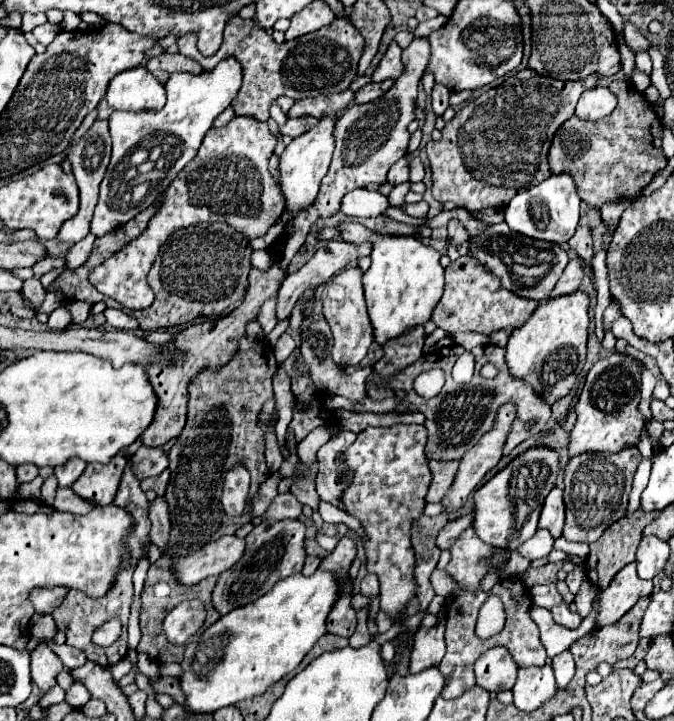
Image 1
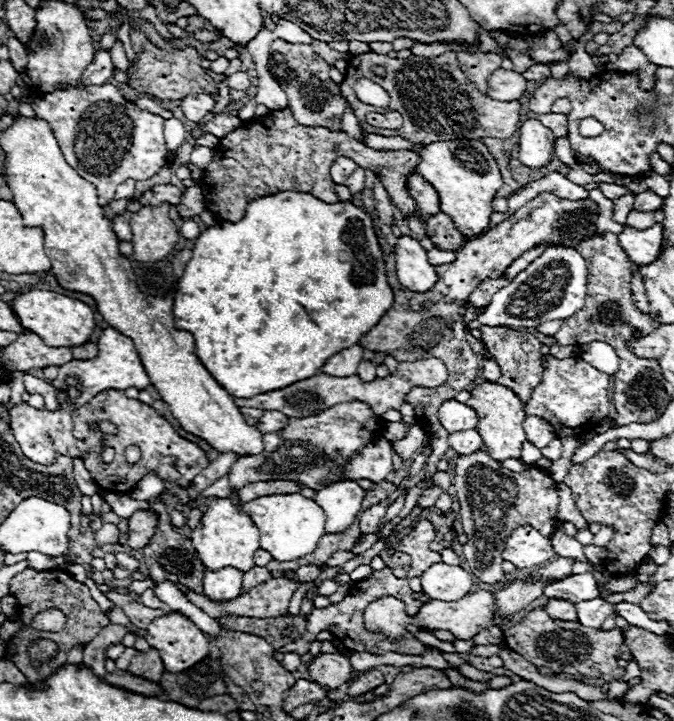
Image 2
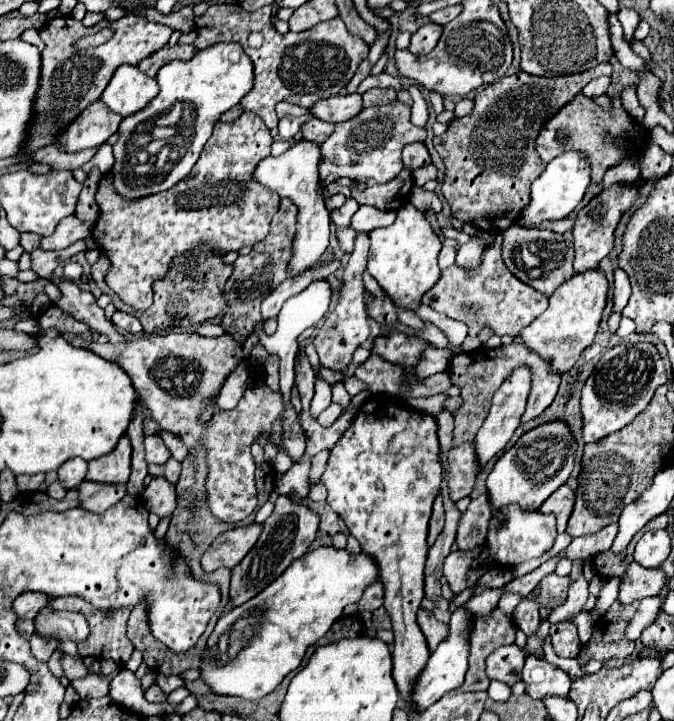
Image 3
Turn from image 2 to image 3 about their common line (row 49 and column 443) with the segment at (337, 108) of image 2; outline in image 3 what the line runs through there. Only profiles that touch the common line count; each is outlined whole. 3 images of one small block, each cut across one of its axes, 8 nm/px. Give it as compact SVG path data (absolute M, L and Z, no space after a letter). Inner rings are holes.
M490 244L484 254L482 254L482 266L478 270L456 270L456 266L450 266L442 270L440 280L422 296L422 304L432 306L438 312L448 314L450 318L462 320L468 324L470 334L464 340L464 350L474 350L476 348L476 334L480 332L482 326L492 328L498 336L510 334L516 336L526 328L534 318L538 318L546 308L548 308L548 298L534 290L532 286L526 286L520 282L506 264L502 262L502 250L498 244ZM464 306L476 306L476 314L466 314Z

